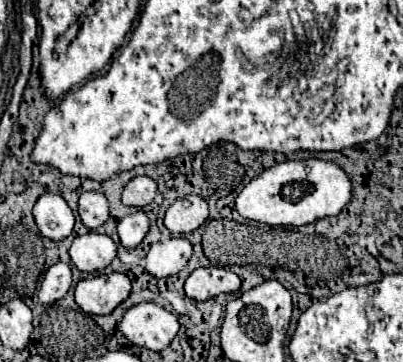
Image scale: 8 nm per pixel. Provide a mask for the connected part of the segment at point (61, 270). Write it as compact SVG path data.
M55 263L45 271L37 297L43 305L51 305L65 297L69 287L71 287L71 267L67 263Z

